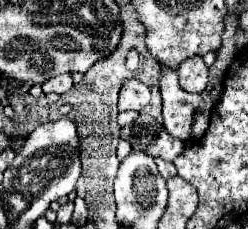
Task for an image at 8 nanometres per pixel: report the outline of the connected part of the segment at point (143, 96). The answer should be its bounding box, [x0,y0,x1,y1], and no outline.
[118,80,150,112]

